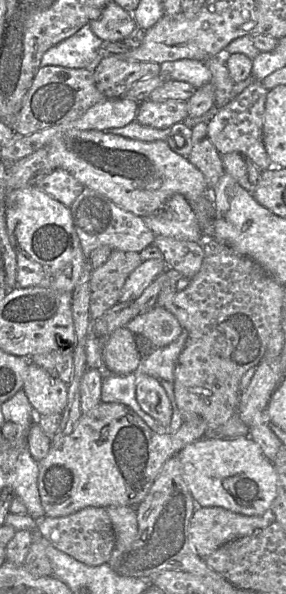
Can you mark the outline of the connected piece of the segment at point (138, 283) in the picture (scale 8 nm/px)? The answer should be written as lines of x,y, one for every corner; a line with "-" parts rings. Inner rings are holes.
163,259
142,261
128,276
120,295
119,302
133,302
149,284
166,269

